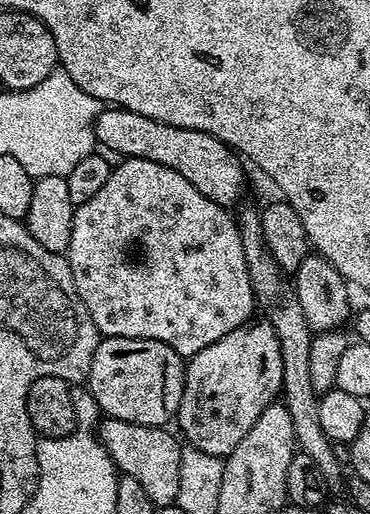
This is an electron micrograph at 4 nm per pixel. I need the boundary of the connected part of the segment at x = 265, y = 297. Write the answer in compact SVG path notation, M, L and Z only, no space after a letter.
M247 208L243 213L238 213L237 223L241 234L241 250L245 250L255 299L258 307L267 311L264 312L265 319L273 326L281 346L281 362L283 363L281 403L289 410L289 418L293 418L293 434L298 451L309 454L315 469L322 474L324 482L327 483L327 491L332 497L346 497L347 480L345 475L343 476L345 466L339 461L338 451L333 447L325 430L321 430L321 421L317 419L320 395L315 391L309 378L309 346L313 333L309 322L305 322L301 302L295 293L295 285L289 279L288 273L283 271L277 258L273 258L265 242L259 212L256 209Z

